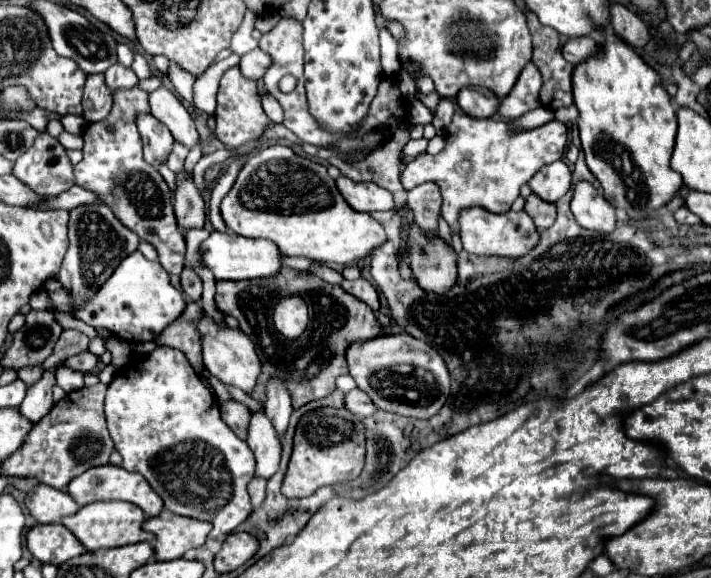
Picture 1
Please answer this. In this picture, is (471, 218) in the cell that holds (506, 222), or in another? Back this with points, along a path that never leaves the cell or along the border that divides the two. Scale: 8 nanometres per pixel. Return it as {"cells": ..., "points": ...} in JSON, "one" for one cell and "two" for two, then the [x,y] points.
{"cells":"one","points":[[498,226],[475,226]]}

